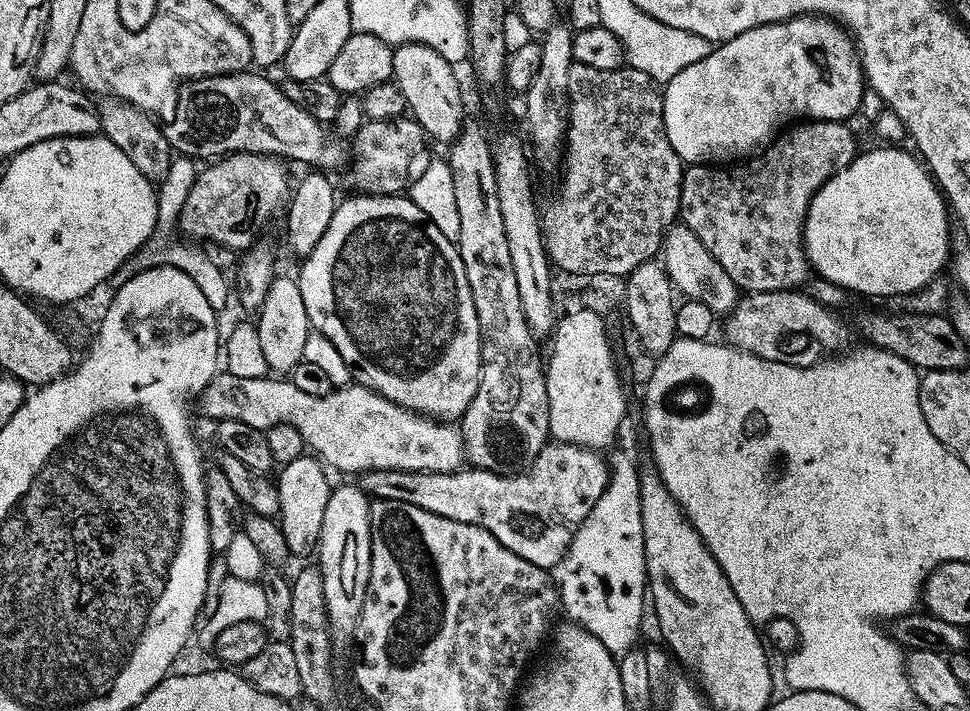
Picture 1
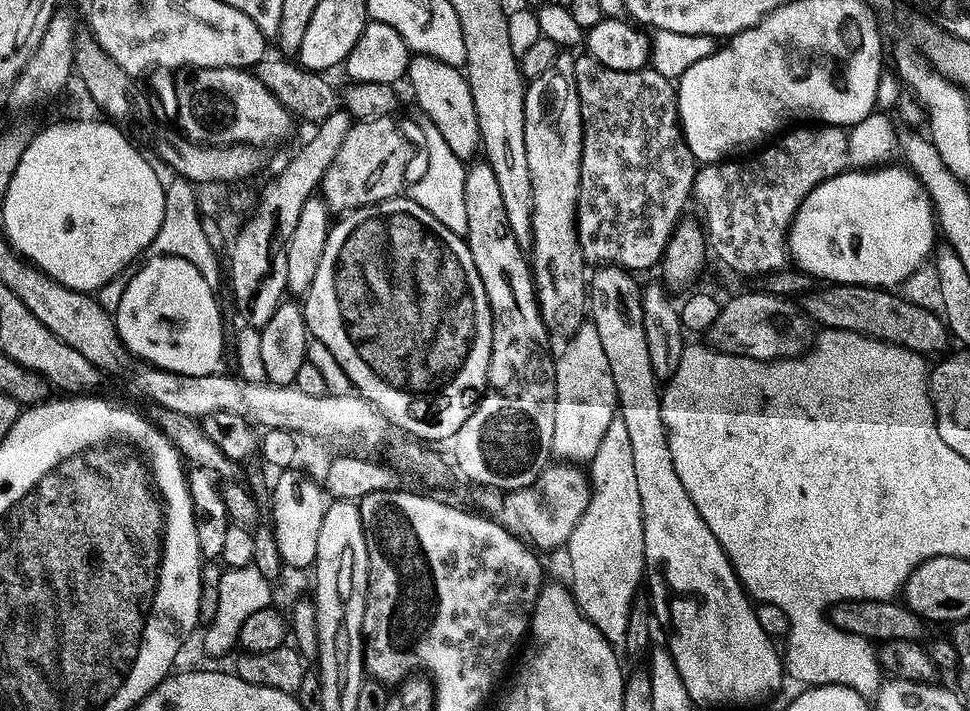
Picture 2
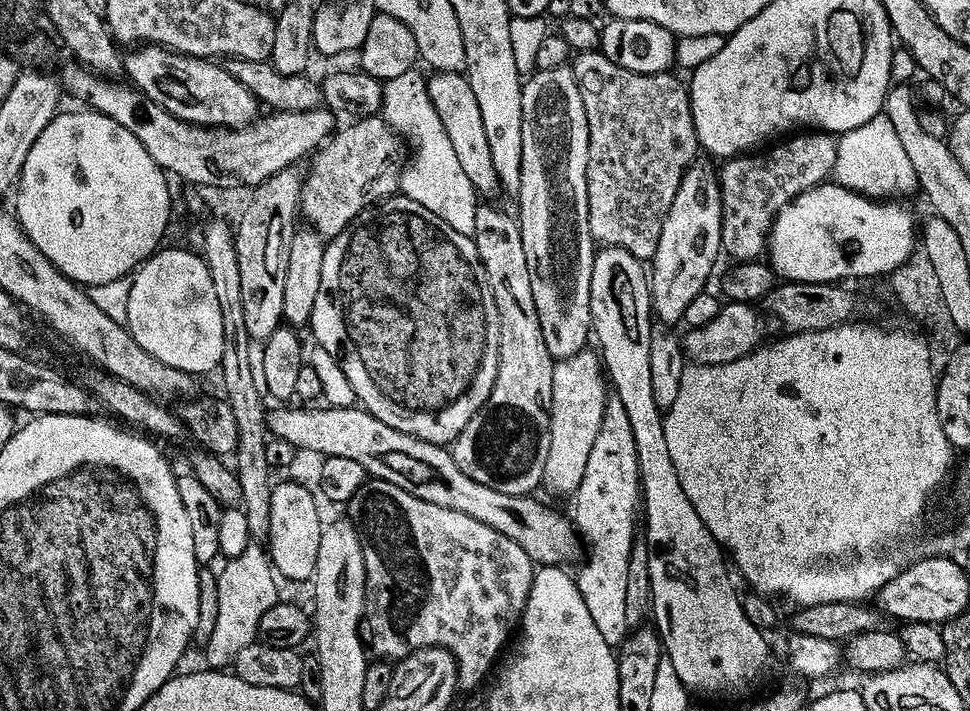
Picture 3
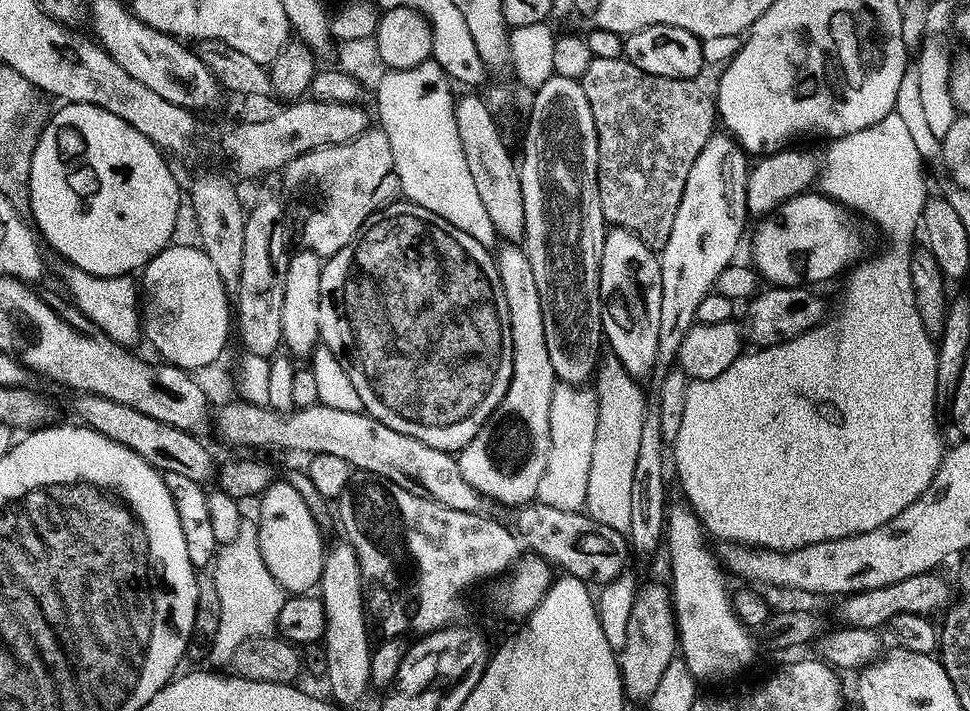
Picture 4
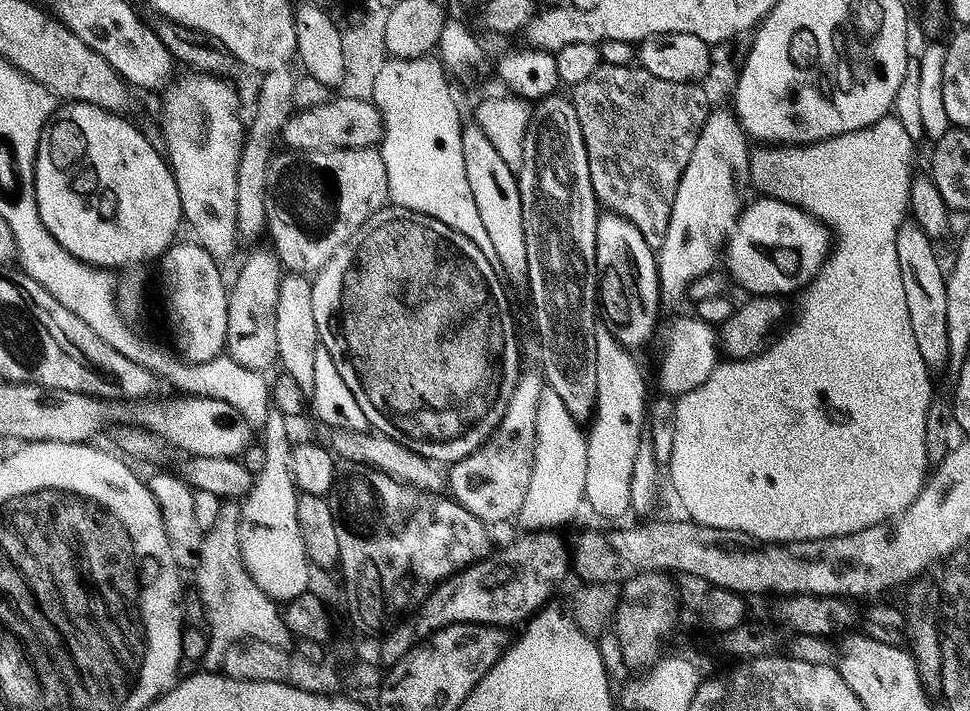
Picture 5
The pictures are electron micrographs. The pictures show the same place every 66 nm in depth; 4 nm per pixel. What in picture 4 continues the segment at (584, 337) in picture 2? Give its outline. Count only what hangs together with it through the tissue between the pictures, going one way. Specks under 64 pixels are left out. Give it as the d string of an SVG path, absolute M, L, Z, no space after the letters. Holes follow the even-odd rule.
M560 382L553 388L550 398L550 454L542 480L538 482L536 500L558 510L578 512L584 508L596 429L596 402L591 391L584 391L588 390Z

